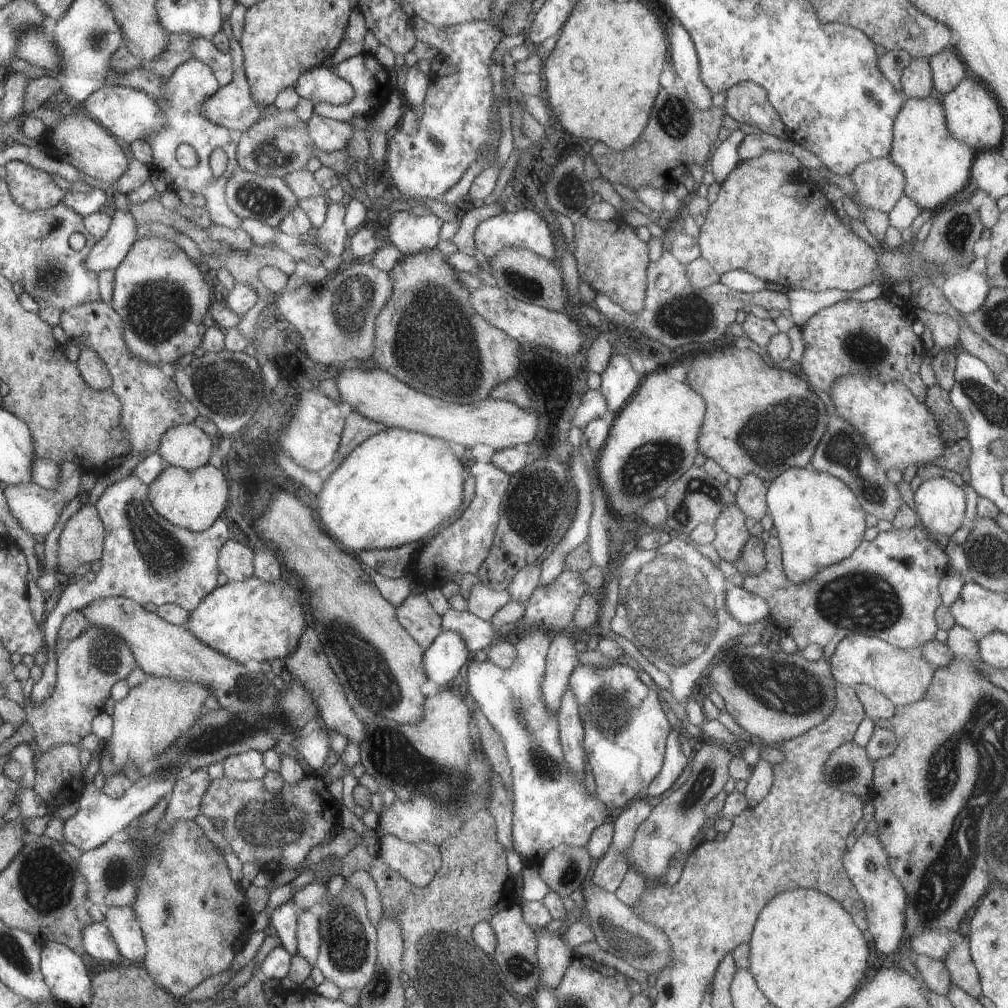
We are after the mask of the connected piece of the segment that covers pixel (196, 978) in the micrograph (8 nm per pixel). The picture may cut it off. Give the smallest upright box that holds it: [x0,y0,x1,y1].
[125,818,253,1001]

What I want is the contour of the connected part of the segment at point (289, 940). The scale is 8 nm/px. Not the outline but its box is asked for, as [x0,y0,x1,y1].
[269,901,297,956]

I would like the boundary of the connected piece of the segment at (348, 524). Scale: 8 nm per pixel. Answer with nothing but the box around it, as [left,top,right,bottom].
[318,428,464,551]

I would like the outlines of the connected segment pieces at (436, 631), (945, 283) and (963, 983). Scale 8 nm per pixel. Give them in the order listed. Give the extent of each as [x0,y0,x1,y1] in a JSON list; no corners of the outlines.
[[397,593,443,649],[938,269,991,315],[944,936,982,999]]

